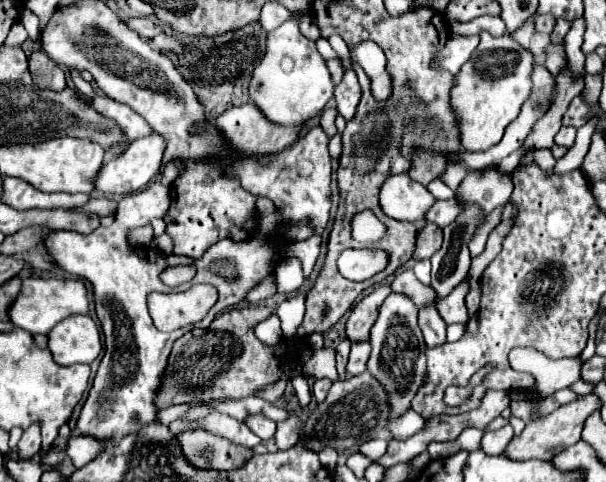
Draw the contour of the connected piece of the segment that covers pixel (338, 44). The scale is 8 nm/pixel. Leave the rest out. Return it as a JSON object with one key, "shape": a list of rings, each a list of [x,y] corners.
{"shape":[[[335,34],[332,35],[328,39],[328,41],[333,49],[336,51],[336,53],[339,55],[343,68],[348,69],[349,67],[351,67],[349,49],[344,40],[339,35]]]}

